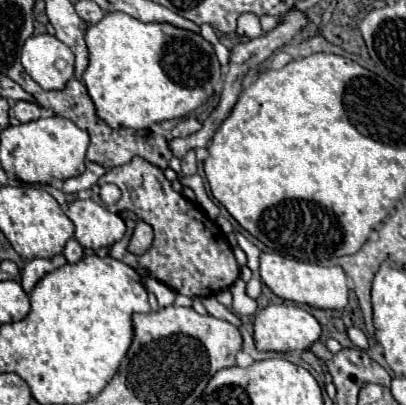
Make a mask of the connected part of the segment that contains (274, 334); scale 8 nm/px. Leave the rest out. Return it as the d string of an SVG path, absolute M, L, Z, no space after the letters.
M268 305L254 319L254 345L258 351L278 351L286 353L292 349L308 349L314 341L318 341L322 329L320 323L298 305Z

